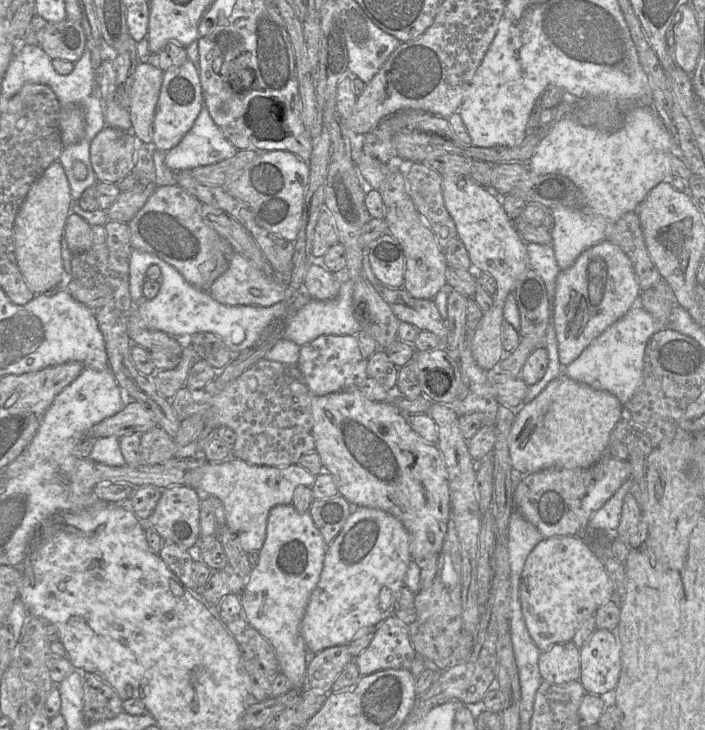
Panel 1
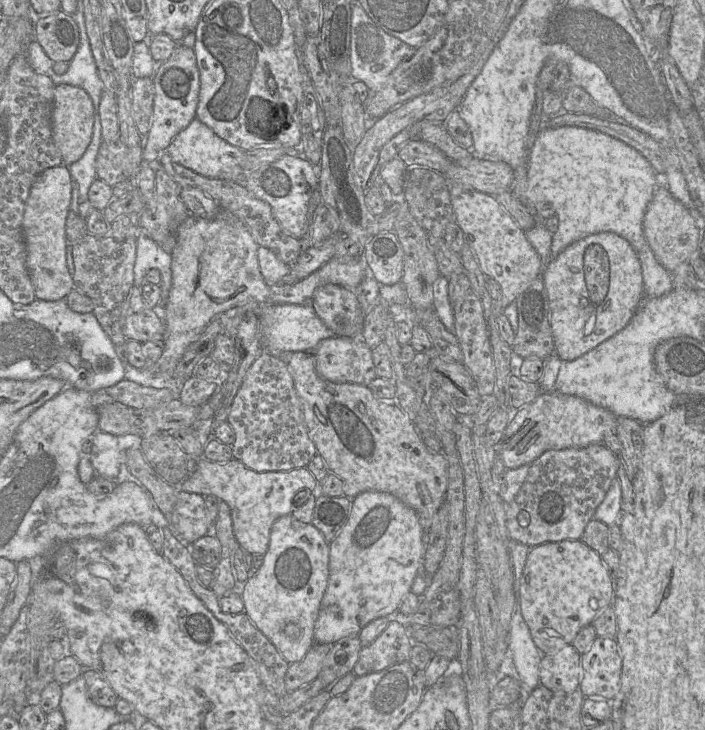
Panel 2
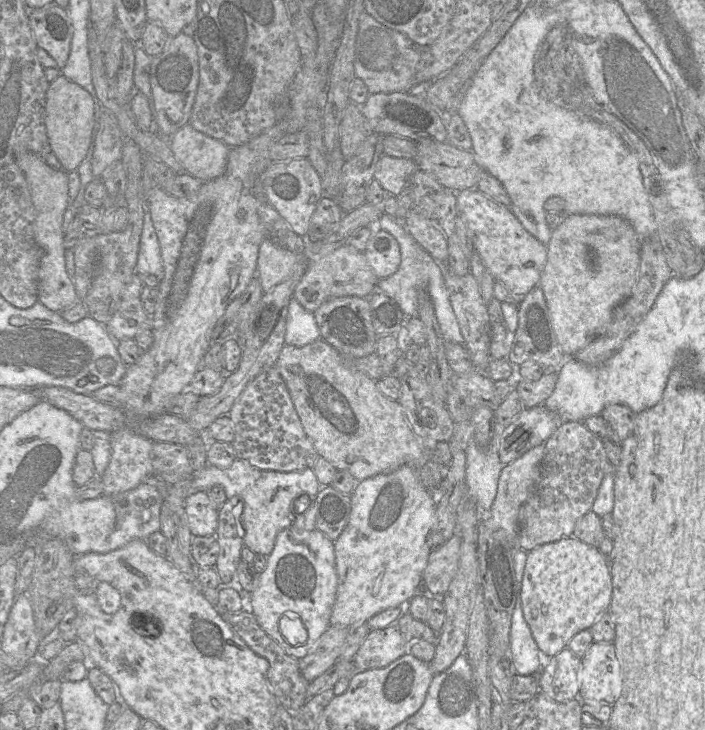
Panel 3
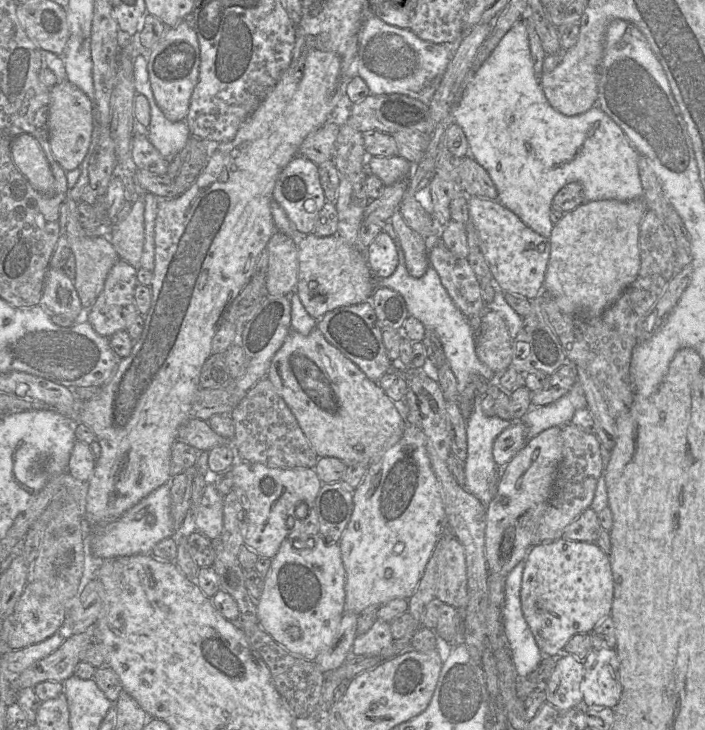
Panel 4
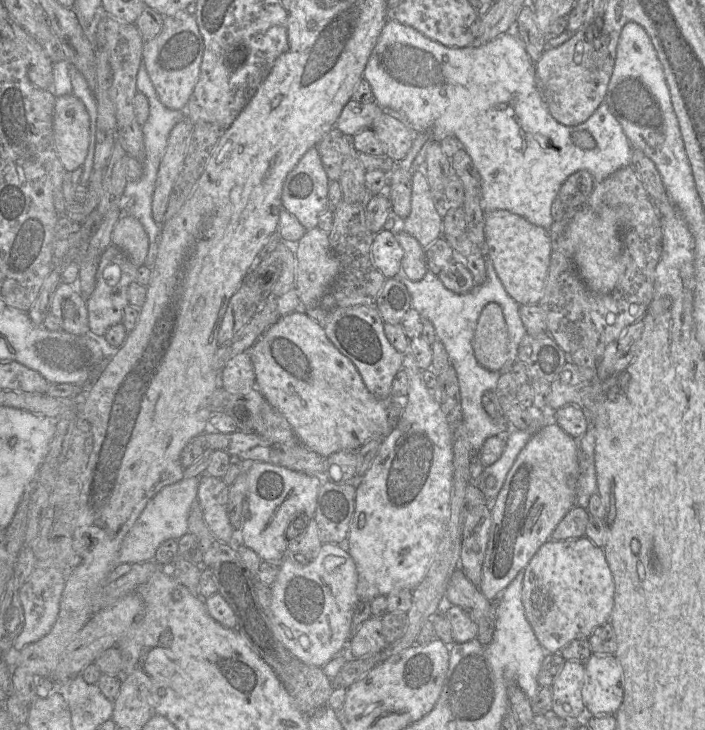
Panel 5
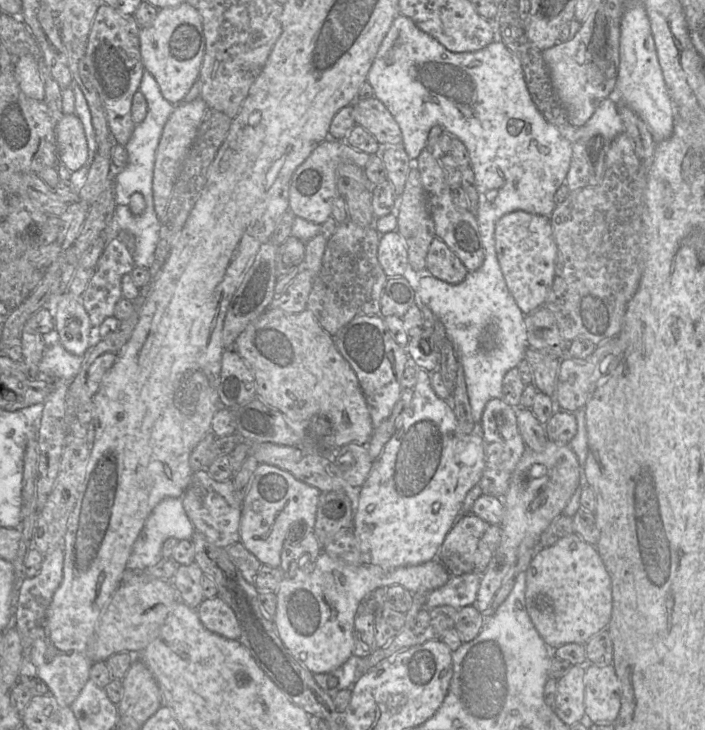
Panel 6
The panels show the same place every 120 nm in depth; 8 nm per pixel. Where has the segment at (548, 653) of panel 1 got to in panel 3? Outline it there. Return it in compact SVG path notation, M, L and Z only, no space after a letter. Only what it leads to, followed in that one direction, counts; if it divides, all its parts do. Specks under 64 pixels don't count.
M565 647L543 661L540 672L540 691L557 702L580 699L580 667L582 658Z

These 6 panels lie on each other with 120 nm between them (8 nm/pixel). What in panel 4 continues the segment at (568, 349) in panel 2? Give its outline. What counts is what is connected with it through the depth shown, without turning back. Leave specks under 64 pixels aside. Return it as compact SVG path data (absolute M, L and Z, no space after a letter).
M643 198L588 201L566 212L553 226L543 286L563 312L598 317L636 280L640 225L647 211Z

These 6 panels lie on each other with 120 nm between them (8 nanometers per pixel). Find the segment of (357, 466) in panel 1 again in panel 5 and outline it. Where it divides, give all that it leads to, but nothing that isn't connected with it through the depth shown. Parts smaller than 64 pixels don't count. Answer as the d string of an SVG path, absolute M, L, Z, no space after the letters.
M293 311L271 325L249 349L249 355L256 375L256 387L263 397L275 407L289 422L302 445L327 458L342 450L358 451L362 445L376 438L386 437L393 427L390 426L387 402L377 399L366 387L354 363L340 352L327 337L324 327L310 317L306 312Z

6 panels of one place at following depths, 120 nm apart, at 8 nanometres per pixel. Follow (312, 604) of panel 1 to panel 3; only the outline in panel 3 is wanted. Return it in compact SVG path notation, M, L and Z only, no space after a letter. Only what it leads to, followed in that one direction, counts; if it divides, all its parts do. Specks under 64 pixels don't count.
M409 465L358 482L350 500L349 520L334 542L338 587L330 616L331 627L349 628L367 622L386 609L406 606L422 587L423 572L432 552L432 534L437 526L434 495L424 487L416 469Z

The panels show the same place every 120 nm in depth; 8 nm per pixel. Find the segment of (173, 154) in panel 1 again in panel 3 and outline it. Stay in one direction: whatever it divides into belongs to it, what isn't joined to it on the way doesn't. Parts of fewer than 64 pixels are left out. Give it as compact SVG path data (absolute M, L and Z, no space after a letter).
M187 123L166 139L184 171L201 181L220 177L226 170L230 147Z

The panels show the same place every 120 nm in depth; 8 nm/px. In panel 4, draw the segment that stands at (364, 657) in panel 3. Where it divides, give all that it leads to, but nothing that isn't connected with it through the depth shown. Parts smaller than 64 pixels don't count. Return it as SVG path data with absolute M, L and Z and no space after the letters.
M378 619L364 634L357 635L351 649L354 656L380 656L393 643L390 624Z

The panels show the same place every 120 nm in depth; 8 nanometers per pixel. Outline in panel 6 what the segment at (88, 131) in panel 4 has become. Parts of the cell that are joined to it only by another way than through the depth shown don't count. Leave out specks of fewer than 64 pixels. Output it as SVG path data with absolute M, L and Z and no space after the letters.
M63 114L55 126L55 137L58 160L70 172L87 164L87 140L83 125L76 114Z

